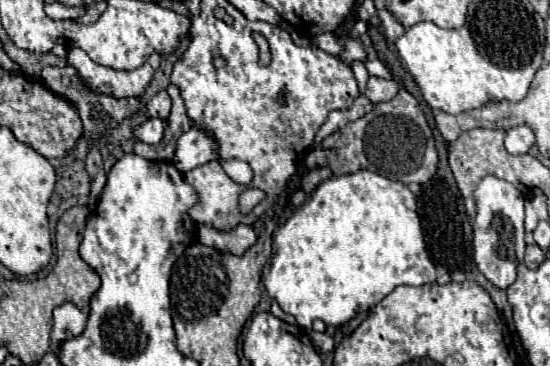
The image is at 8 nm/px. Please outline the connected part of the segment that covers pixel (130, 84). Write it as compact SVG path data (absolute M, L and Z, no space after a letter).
M70 48L66 58L68 58L70 66L74 66L78 70L78 74L84 78L84 82L92 90L114 94L116 98L144 94L148 82L154 76L154 68L148 62L130 72L114 70L114 68L106 68L106 66L92 62L82 48Z

